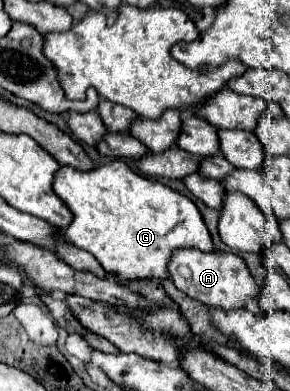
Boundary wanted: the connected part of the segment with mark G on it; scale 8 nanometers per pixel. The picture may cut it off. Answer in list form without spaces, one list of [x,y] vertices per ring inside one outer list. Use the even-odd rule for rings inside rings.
[[[114,160],[90,172],[62,166],[54,180],[56,194],[74,214],[66,238],[96,256],[108,274],[128,280],[166,280],[168,262],[178,248],[216,252],[210,232],[196,204],[172,188],[132,172],[122,160]]]

